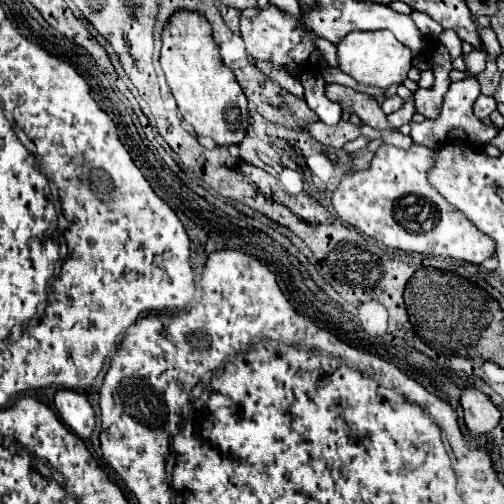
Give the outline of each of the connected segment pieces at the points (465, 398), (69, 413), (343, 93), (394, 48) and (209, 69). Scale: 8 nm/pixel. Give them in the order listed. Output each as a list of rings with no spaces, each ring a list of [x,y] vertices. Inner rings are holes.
[[[463,388],[461,406],[465,412],[465,424],[473,436],[489,434],[501,420],[499,408],[491,402],[487,394],[477,388]]]
[[[57,390],[55,408],[59,410],[63,422],[81,438],[89,438],[95,426],[95,412],[89,400],[75,390]]]
[[[329,84],[329,100],[341,104],[341,108],[349,110],[351,114],[357,114],[365,124],[369,124],[375,130],[395,130],[387,122],[387,116],[381,110],[379,102],[369,94],[359,94],[353,88],[341,84]]]
[[[373,30],[373,32],[351,32],[347,34],[339,46],[339,68],[353,76],[357,82],[389,88],[391,84],[403,84],[407,80],[407,72],[411,68],[413,52],[405,44],[401,44],[389,30]]]
[[[175,10],[161,32],[161,42],[159,62],[183,120],[197,136],[209,136],[219,146],[239,144],[249,128],[247,98],[233,72],[223,64],[207,18],[199,12]]]

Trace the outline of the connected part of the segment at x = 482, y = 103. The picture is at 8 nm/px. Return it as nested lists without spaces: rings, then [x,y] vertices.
[[[481,94],[481,96],[475,100],[475,104],[473,104],[473,112],[475,112],[477,118],[487,118],[495,108],[497,108],[495,98],[483,96],[483,94]]]

